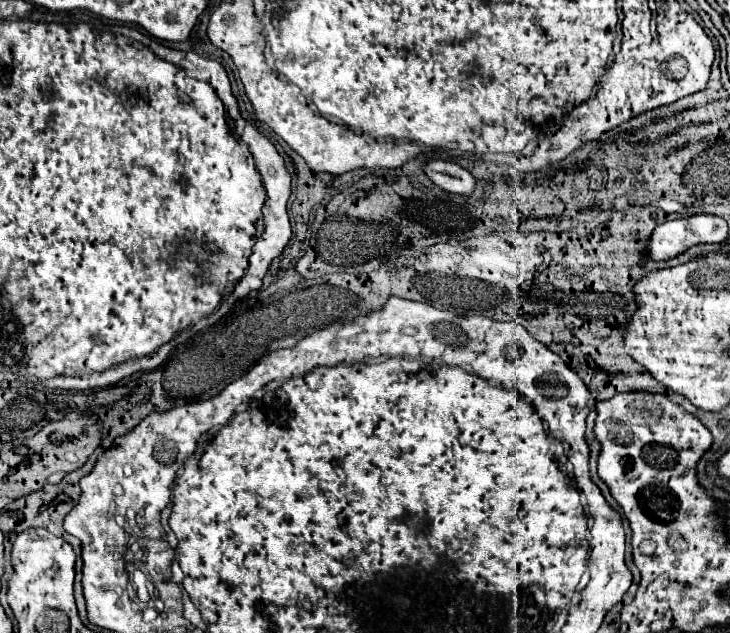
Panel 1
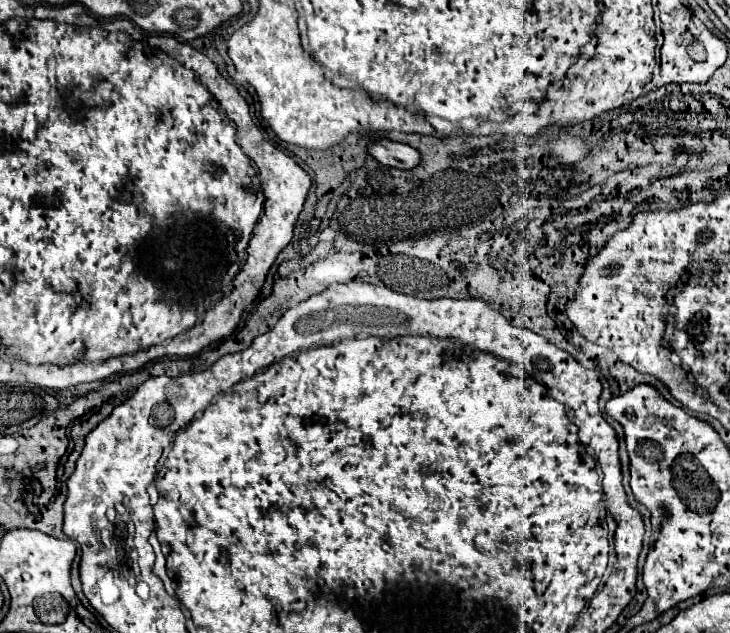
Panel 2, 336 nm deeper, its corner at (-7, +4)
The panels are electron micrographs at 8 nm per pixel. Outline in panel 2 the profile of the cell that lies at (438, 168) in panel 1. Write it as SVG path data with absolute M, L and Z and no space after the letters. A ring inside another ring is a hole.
M378 140L368 146L370 156L374 156L380 164L400 168L400 170L412 170L416 164L422 162L422 154L400 142L390 142L390 140Z

